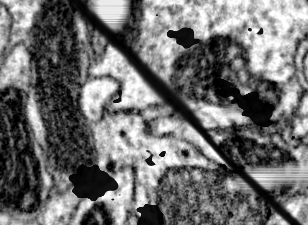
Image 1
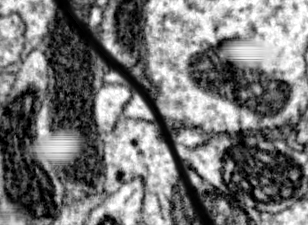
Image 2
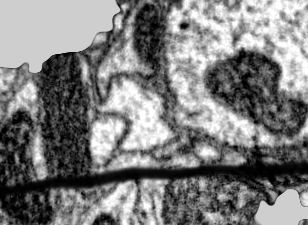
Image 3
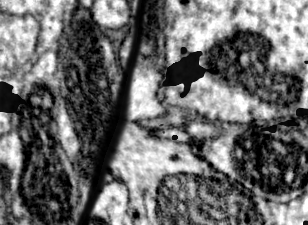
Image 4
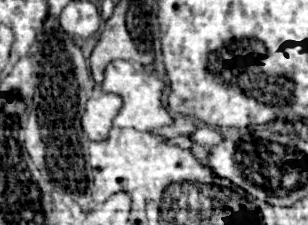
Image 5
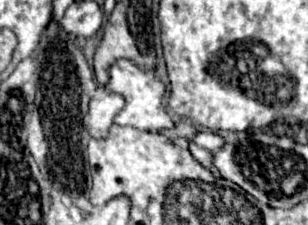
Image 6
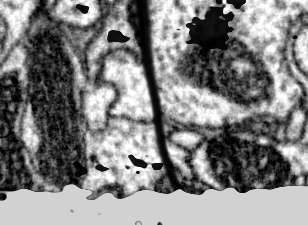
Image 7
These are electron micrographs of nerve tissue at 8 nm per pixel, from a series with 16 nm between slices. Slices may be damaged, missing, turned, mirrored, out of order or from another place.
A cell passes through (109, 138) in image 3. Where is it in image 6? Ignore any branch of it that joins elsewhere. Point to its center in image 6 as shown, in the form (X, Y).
(101, 115)

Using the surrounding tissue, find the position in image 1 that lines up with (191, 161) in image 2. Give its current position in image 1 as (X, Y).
(197, 143)

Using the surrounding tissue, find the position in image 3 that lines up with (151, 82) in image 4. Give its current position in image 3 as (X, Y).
(158, 107)

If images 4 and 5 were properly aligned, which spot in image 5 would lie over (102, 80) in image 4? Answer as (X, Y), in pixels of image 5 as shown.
(73, 86)

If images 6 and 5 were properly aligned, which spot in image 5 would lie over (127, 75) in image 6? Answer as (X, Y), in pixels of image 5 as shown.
(124, 75)

